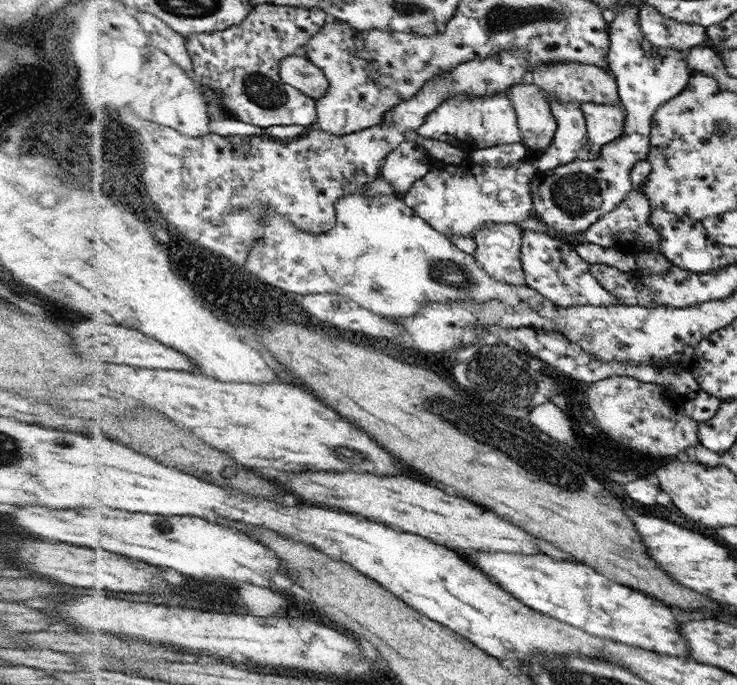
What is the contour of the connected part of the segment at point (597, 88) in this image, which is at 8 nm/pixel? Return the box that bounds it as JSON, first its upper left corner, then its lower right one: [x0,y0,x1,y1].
[529,62,618,104]

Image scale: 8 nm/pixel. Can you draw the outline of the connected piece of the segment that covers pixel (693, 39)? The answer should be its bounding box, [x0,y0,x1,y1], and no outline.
[639,6,707,52]

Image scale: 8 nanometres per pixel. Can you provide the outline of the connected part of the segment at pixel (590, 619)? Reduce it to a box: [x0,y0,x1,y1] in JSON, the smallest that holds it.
[472,550,691,657]

